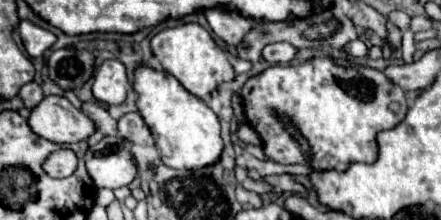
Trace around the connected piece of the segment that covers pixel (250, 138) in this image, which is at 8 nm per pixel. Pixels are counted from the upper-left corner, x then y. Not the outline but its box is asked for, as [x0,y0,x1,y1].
[238,124,260,144]

